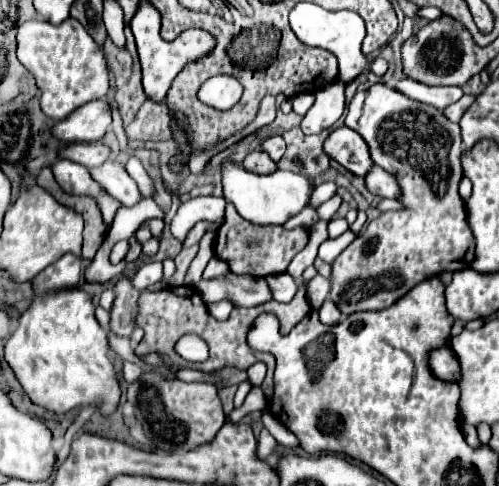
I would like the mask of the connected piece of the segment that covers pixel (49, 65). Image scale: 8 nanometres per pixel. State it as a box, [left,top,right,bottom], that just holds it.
[17,18,109,120]

